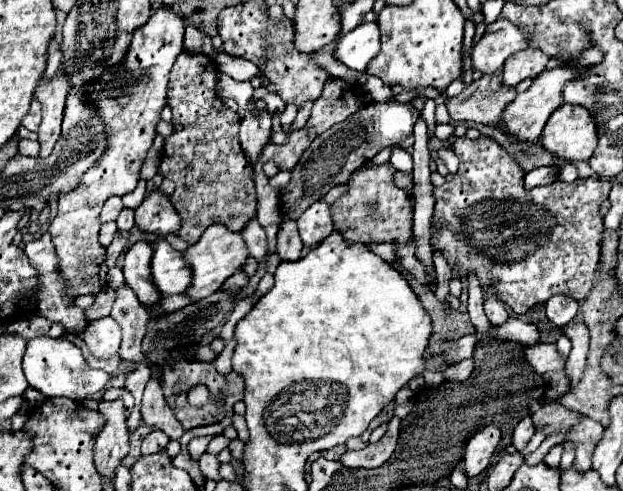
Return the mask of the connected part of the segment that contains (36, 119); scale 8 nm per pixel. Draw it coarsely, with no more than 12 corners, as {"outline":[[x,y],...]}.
{"outline":[[32,100],[28,116],[22,126],[38,130],[40,126],[40,104]]}

